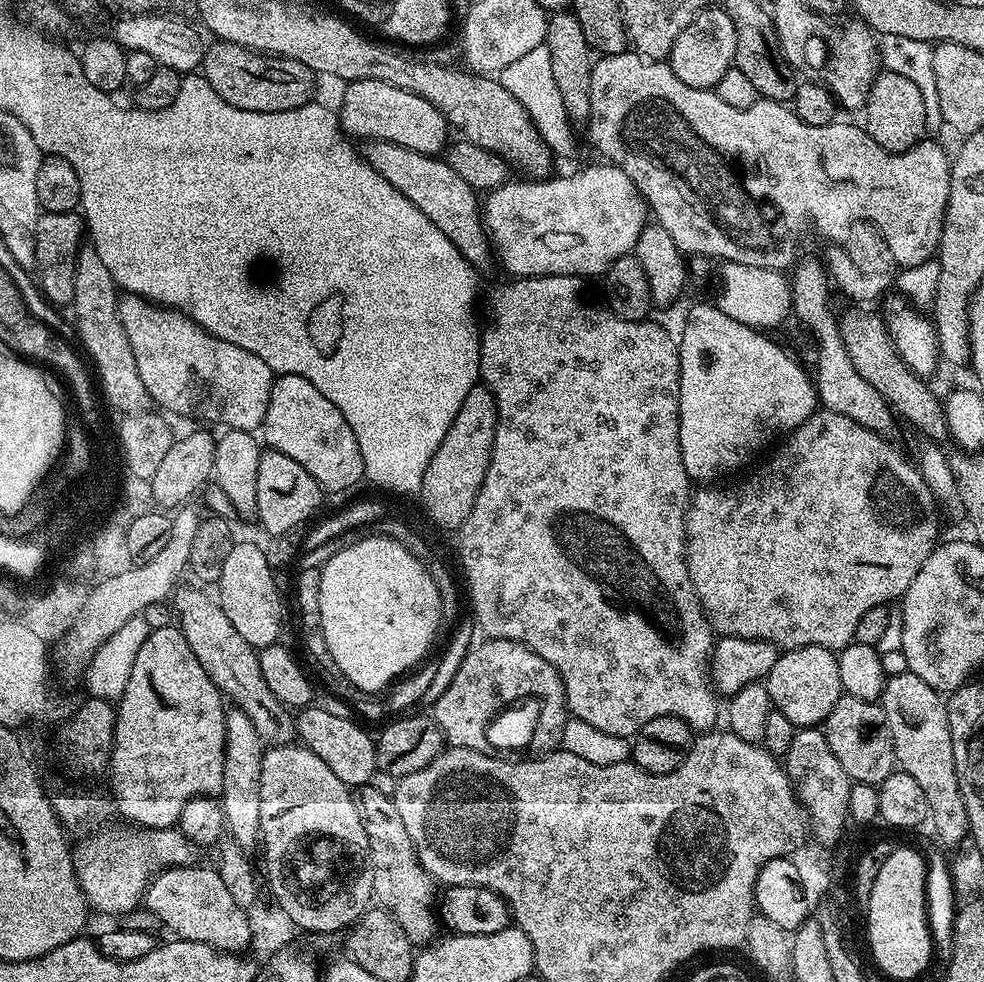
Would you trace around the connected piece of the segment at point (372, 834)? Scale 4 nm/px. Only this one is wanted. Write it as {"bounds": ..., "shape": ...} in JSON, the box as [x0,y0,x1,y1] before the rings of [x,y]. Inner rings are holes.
{"bounds":[352,783,438,945],"shape":[[[369,783],[352,792],[352,801],[358,806],[358,818],[362,818],[362,826],[366,830],[375,903],[391,914],[402,930],[406,930],[413,945],[431,945],[437,935],[436,924],[438,928],[438,916],[434,911],[434,897],[438,888],[426,869],[416,860],[416,851],[406,834],[406,822],[402,822],[398,814],[395,799],[378,794],[378,790],[374,790],[374,786]]]}

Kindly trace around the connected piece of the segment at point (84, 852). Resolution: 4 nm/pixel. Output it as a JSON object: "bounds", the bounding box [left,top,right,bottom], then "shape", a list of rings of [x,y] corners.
{"bounds":[72,826,201,918],"shape":[[[124,826],[128,828],[108,828],[105,832],[100,832],[97,836],[88,836],[80,845],[75,845],[74,851],[72,853],[72,864],[76,868],[76,881],[80,883],[80,889],[84,897],[88,899],[89,909],[93,913],[105,912],[108,916],[113,916],[113,918],[119,918],[124,915],[125,912],[132,912],[134,909],[141,907],[144,902],[144,896],[148,893],[148,885],[164,872],[168,868],[186,868],[197,863],[196,860],[200,856],[201,849],[194,843],[190,842],[190,838],[186,838],[186,834],[181,832],[179,827],[173,826],[170,828],[146,828],[141,830],[136,826]]]}

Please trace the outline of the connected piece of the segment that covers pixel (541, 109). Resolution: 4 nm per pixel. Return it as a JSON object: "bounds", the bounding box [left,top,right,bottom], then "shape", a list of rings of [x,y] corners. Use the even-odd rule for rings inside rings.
{"bounds":[502,43,576,156],"shape":[[[547,43],[540,44],[528,54],[522,55],[502,73],[502,82],[518,102],[530,114],[534,126],[551,151],[557,156],[568,156],[576,148],[576,136],[572,133],[573,121],[568,114],[566,102],[562,100],[562,90],[554,80],[554,66],[550,66],[550,50]]]}

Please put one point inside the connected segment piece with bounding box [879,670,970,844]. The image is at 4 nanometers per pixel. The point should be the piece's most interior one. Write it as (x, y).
(917, 716)

